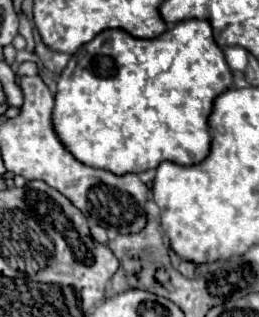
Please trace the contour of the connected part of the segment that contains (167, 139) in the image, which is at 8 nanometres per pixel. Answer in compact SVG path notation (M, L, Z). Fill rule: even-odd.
M181 21L153 41L135 39L121 29L105 29L71 55L69 65L61 71L57 79L53 125L63 145L81 163L115 175L143 173L159 167L163 161L189 167L201 163L209 155L209 115L213 111L213 101L231 87L233 73L207 21Z

